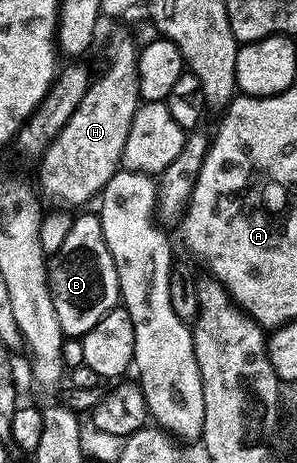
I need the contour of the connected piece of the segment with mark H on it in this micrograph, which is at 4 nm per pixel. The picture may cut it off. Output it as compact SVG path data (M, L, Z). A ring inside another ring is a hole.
M114 33L107 39L106 66L102 74L91 80L84 99L80 99L80 107L72 111L68 123L64 123L64 131L56 135L41 159L38 181L45 200L47 197L58 205L82 205L93 197L95 200L108 179L119 172L128 130L140 104L138 50L133 39L122 33Z

